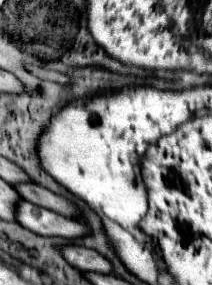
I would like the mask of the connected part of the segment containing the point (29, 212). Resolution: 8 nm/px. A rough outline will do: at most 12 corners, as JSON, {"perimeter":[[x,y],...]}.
{"perimeter":[[28,201],[18,223],[46,237],[82,239],[90,229]]}

